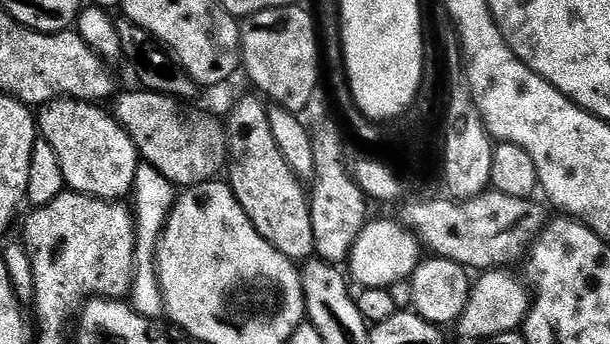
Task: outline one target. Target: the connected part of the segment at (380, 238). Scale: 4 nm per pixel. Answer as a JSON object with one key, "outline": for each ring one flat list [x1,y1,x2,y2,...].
{"outline":[[377,219,374,223,373,220,366,222,364,229,359,233,353,252,347,260,347,271,358,288,393,289,396,288,396,283,404,284,412,276,413,270,422,258,423,244,409,228,400,221,392,223,389,219]]}

